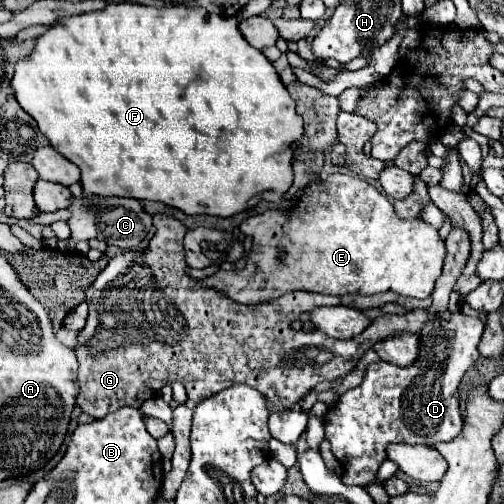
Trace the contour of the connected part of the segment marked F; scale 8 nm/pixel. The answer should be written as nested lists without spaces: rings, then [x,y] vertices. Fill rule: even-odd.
[[[132,2],[110,4],[102,12],[88,12],[82,16],[70,16],[52,24],[46,34],[36,40],[34,52],[16,64],[12,78],[12,88],[16,92],[18,104],[38,122],[40,132],[50,140],[50,144],[70,162],[82,170],[82,190],[84,196],[126,196],[136,200],[154,200],[166,206],[178,208],[184,214],[206,214],[230,218],[240,210],[248,210],[254,196],[264,192],[276,192],[276,196],[266,196],[268,202],[278,202],[282,194],[292,186],[292,156],[294,146],[302,138],[302,118],[296,114],[294,100],[280,82],[276,68],[268,58],[250,46],[238,30],[236,18],[222,18],[218,14],[208,14],[206,9],[189,6],[169,6],[156,8],[140,6]]]

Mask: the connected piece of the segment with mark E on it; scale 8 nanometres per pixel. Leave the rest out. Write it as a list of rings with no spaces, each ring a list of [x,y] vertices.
[[[332,174],[326,182],[318,182],[318,184],[308,184],[304,188],[304,196],[300,198],[300,202],[288,212],[284,214],[282,210],[266,210],[264,214],[260,216],[254,216],[254,218],[246,218],[242,224],[240,224],[240,232],[252,240],[252,246],[250,246],[250,254],[248,254],[248,260],[246,260],[246,266],[242,270],[232,270],[232,272],[224,272],[224,270],[218,270],[214,276],[208,276],[200,282],[206,284],[206,288],[214,288],[218,292],[222,292],[224,296],[228,296],[230,300],[238,302],[238,304],[248,304],[248,306],[256,306],[256,304],[262,304],[262,302],[270,302],[270,300],[276,300],[278,296],[284,296],[288,292],[296,292],[296,290],[304,290],[304,292],[318,292],[318,294],[332,294],[332,296],[344,296],[344,294],[378,294],[378,292],[396,292],[396,294],[402,294],[402,296],[412,296],[412,298],[426,298],[428,294],[432,294],[432,288],[434,288],[434,280],[442,274],[442,266],[444,266],[444,258],[446,258],[446,246],[444,242],[440,240],[438,236],[438,230],[432,228],[428,222],[424,220],[400,220],[398,216],[394,216],[394,206],[392,202],[388,200],[386,194],[382,194],[378,188],[374,188],[372,184],[368,184],[366,180],[362,178],[356,178],[356,176],[350,176],[350,174]]]

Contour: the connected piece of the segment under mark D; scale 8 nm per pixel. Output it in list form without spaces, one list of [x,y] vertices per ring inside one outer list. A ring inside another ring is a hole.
[[[454,312],[450,320],[442,324],[426,324],[420,334],[420,358],[414,366],[400,368],[386,362],[368,364],[360,386],[348,390],[336,406],[326,414],[326,440],[332,444],[332,454],[344,469],[341,480],[348,486],[370,486],[376,480],[380,464],[386,460],[388,444],[426,444],[434,446],[442,438],[448,442],[462,430],[462,414],[458,406],[458,384],[464,372],[478,360],[478,342],[484,324],[462,312]]]

